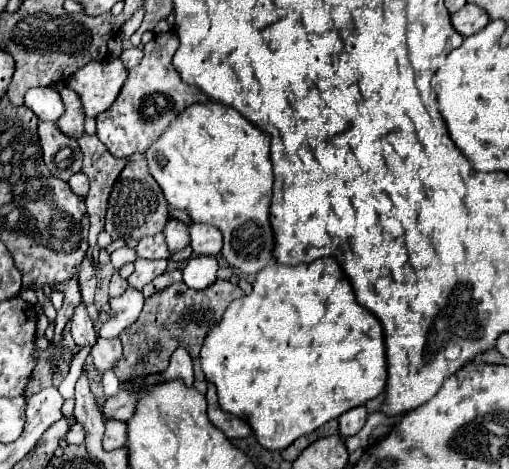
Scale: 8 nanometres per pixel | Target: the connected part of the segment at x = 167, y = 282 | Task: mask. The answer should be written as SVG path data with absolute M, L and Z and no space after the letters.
M176 268L176 270L168 270L168 272L164 272L164 274L160 274L156 280L152 280L144 290L142 290L142 294L148 298L148 296L152 296L156 290L160 292L160 290L164 290L164 288L168 288L168 286L172 286L172 282L180 282L182 280L182 272Z

